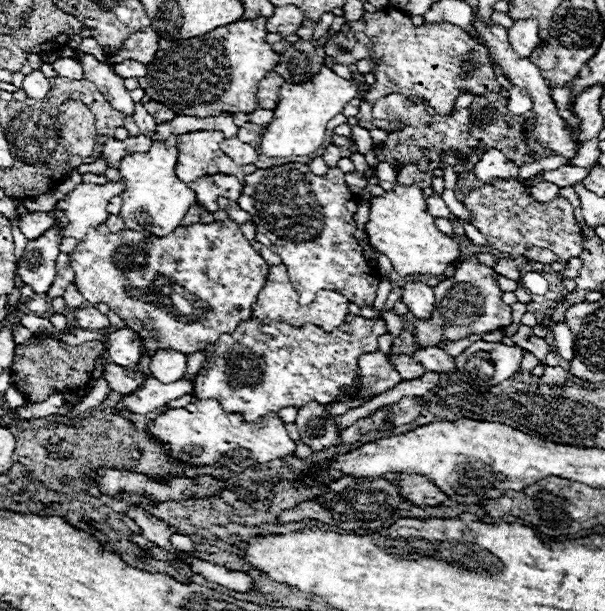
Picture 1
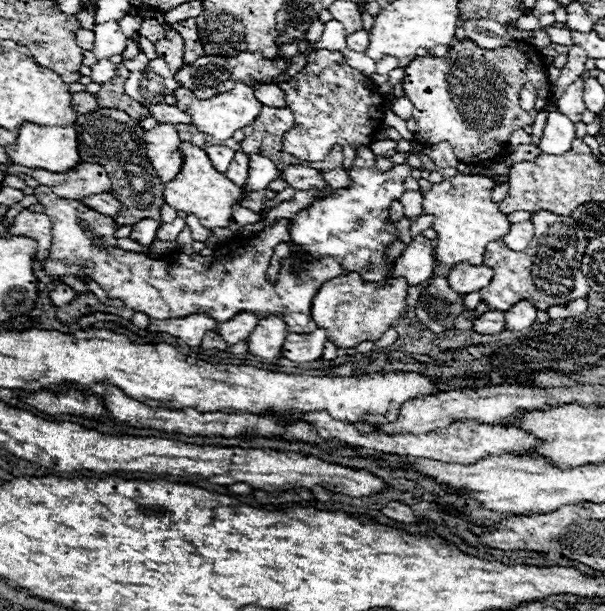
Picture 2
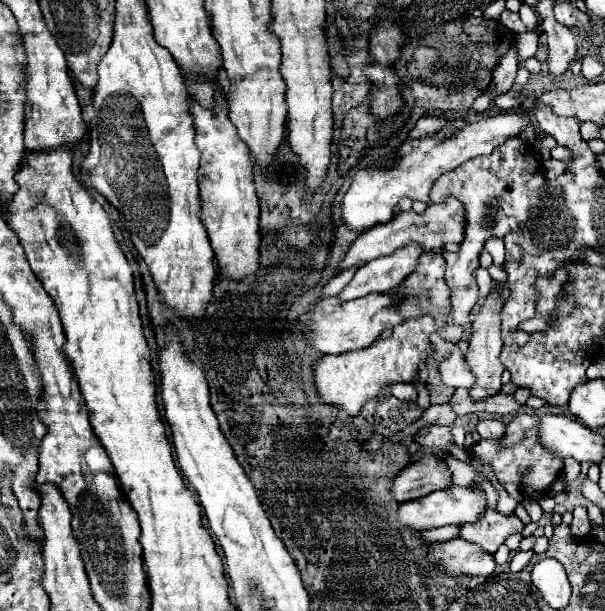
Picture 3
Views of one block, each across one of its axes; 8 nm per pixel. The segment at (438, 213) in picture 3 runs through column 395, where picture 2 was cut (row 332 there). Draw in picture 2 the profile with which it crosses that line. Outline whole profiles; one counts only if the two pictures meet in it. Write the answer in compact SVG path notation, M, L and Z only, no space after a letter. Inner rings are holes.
M242 312L242 314L236 314L230 322L220 322L218 324L218 334L230 344L238 344L242 340L246 340L250 336L250 332L256 328L258 324L258 318L250 312Z

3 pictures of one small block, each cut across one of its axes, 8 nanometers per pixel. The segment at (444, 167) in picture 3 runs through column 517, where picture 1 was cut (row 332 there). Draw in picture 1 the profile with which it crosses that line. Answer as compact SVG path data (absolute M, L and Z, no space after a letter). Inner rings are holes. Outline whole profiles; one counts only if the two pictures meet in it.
M120 328L108 334L106 354L114 364L126 370L136 370L142 360L142 342L132 328Z

